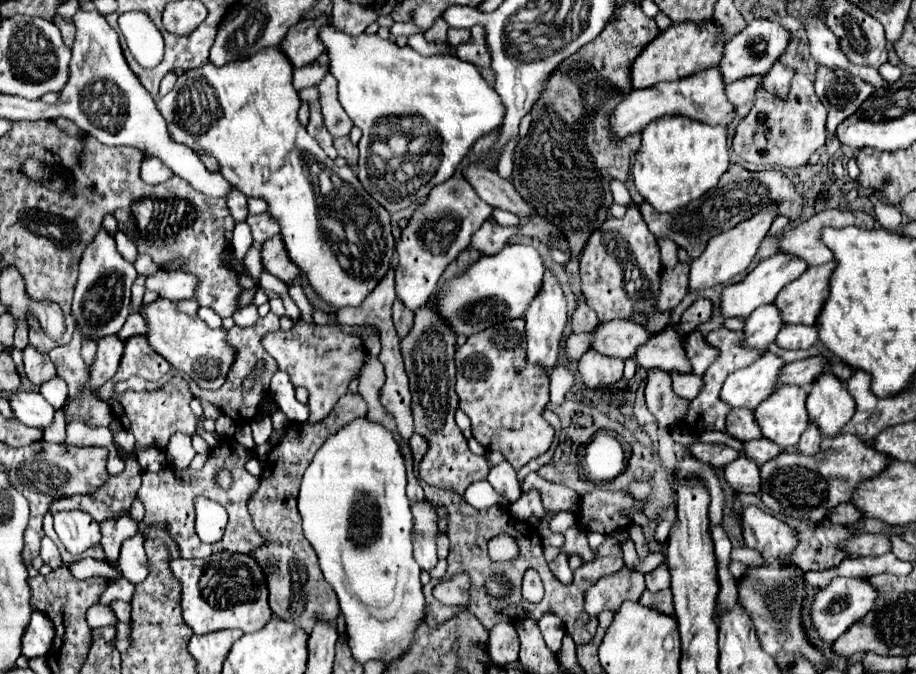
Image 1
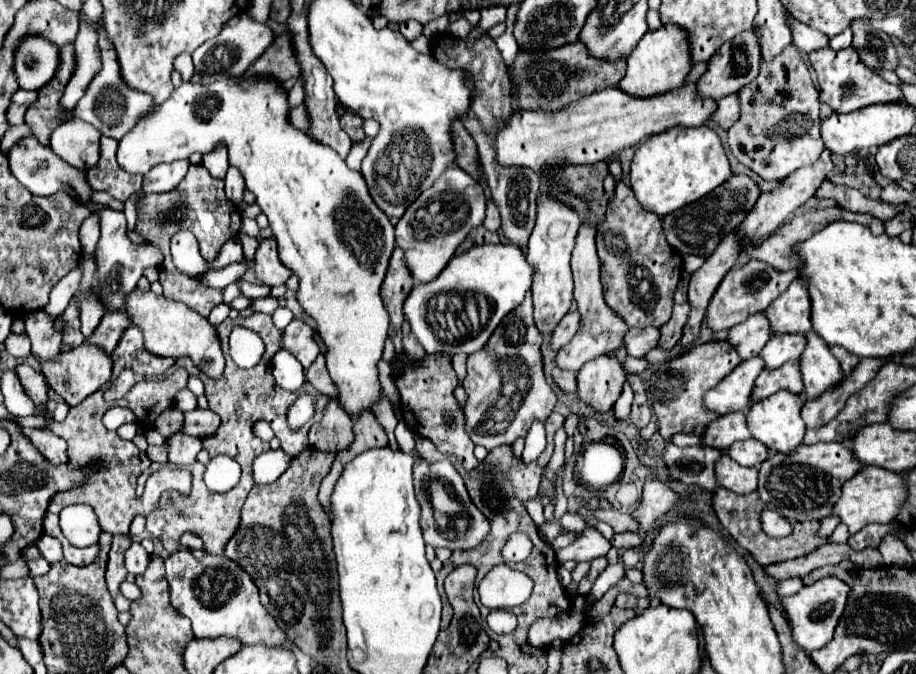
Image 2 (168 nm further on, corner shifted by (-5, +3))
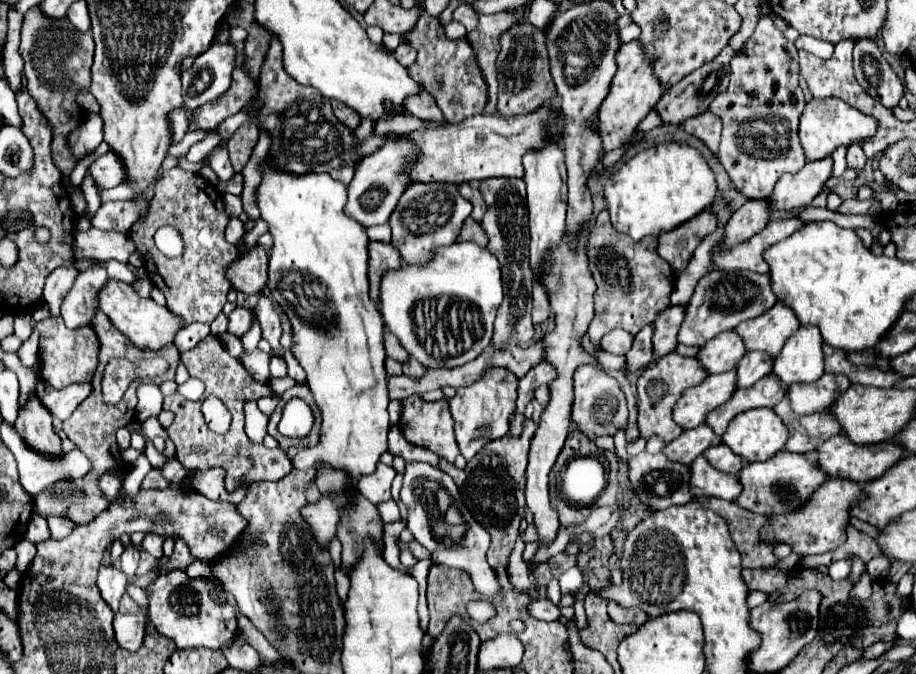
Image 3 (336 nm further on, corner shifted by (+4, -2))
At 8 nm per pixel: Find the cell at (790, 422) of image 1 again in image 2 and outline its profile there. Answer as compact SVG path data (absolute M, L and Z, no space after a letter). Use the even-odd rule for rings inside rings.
M777 391L769 399L753 403L751 409L747 411L747 421L749 421L749 429L753 433L753 439L757 439L757 441L765 443L769 449L775 449L781 453L789 453L791 449L799 447L805 437L805 423L801 419L803 405L805 405L805 399L801 395L795 395L789 391Z

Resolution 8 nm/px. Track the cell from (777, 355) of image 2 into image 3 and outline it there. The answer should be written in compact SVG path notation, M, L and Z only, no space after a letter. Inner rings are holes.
M748 352L736 364L736 388L750 388L754 382L772 372L772 362L766 354Z

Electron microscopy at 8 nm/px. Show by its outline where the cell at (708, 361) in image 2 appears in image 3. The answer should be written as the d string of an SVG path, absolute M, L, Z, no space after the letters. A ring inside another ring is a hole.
M672 352L664 358L658 358L658 362L644 368L642 374L638 376L638 384L636 384L640 436L644 440L648 440L650 436L660 436L666 444L672 442L674 438L678 438L684 428L680 428L672 422L672 406L674 406L676 398L680 398L684 388L696 386L704 378L706 378L706 372L704 372L704 368L700 368L696 358L682 358L676 352Z

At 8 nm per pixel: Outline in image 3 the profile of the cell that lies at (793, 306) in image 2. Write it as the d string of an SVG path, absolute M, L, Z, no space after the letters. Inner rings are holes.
M778 302L772 306L772 310L768 310L760 318L736 326L734 332L744 340L746 350L762 350L776 358L786 338L790 338L798 328L800 322L796 314L792 314L788 306Z

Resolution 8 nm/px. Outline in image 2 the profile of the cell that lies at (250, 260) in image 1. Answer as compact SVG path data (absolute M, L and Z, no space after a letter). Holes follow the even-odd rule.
M239 233L239 239L241 239L241 243L243 243L245 259L247 259L247 263L251 265L251 263L253 263L253 255L255 255L255 251L257 251L257 247L259 247L259 241L257 241L255 237L247 237L247 235L243 235L243 233Z

